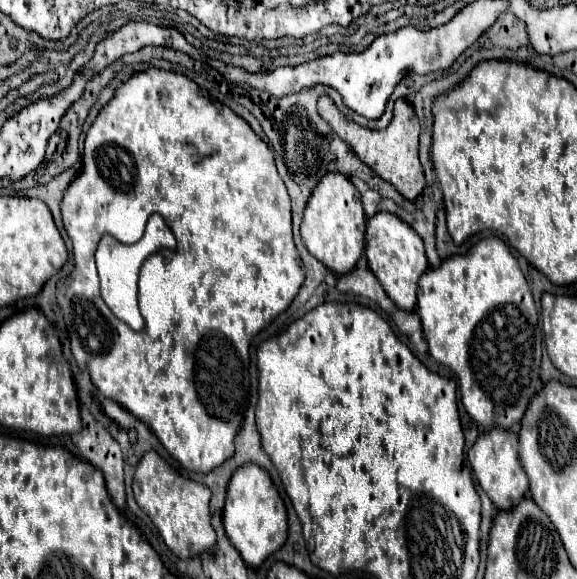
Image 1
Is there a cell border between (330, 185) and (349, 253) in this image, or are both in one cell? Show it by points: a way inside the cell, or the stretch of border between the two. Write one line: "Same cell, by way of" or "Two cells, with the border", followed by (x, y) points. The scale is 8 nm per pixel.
Same cell, by way of (352, 250)

